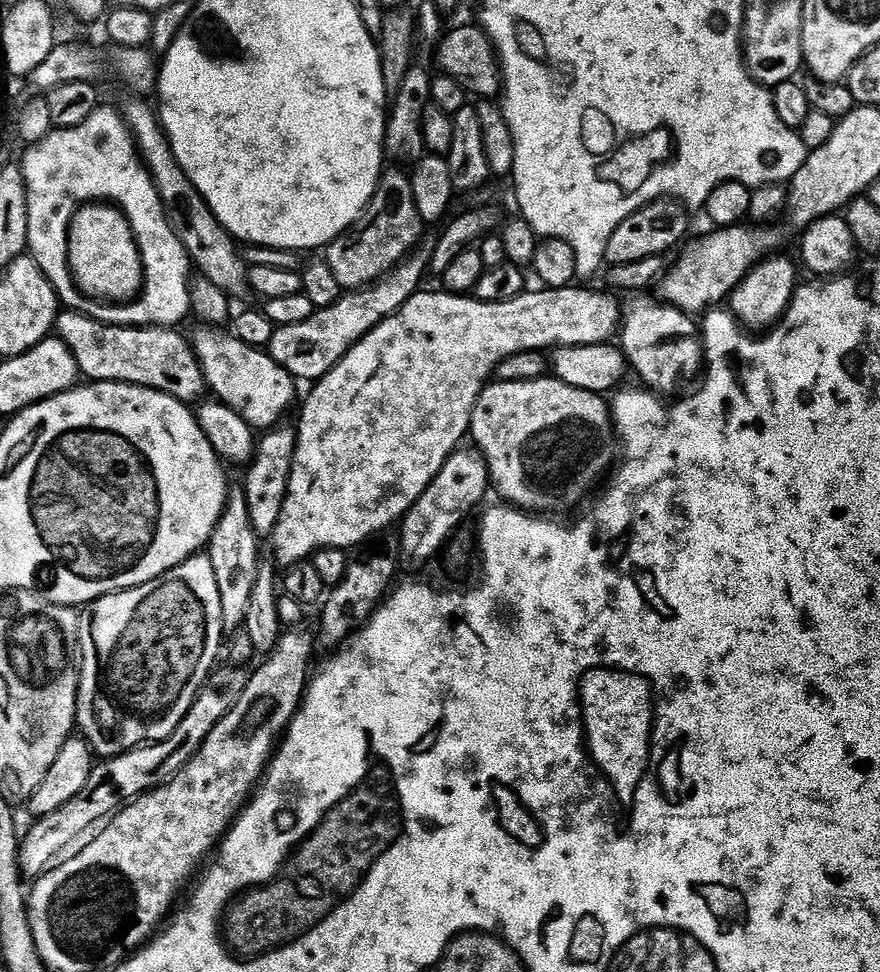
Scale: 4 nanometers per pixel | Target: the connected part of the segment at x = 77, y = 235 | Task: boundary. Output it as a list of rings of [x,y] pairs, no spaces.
[[[106,202],[83,205],[76,213],[68,239],[69,269],[86,295],[98,300],[128,302],[134,297],[137,299],[143,291],[145,261],[131,224],[115,205]]]

